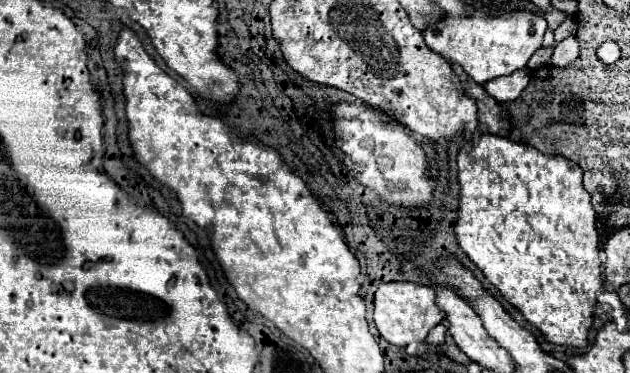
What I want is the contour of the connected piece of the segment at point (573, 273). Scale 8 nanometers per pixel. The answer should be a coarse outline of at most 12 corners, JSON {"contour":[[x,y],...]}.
{"contour":[[481,135],[461,249],[549,343],[585,347],[595,209],[565,157]]}

